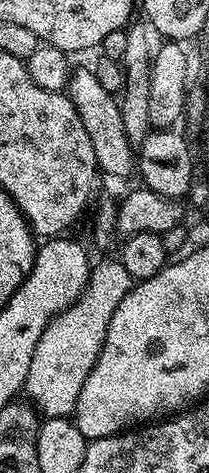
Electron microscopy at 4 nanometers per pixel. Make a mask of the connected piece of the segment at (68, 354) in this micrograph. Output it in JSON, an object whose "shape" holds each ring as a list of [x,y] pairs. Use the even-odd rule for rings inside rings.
{"shape":[[[121,259],[102,260],[99,264],[97,261],[91,267],[86,289],[78,295],[76,302],[48,322],[40,334],[40,342],[36,342],[36,350],[32,350],[32,362],[28,365],[24,389],[25,395],[30,395],[29,403],[43,417],[69,417],[73,413],[80,398],[80,389],[84,386],[84,378],[92,374],[96,358],[104,346],[108,322],[112,322],[116,306],[124,302],[135,283],[128,270],[124,270]]]}

